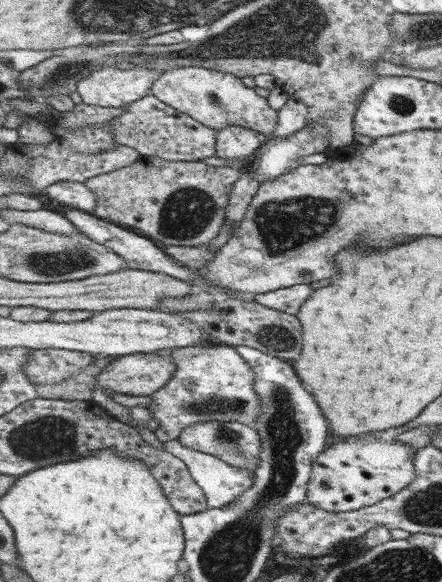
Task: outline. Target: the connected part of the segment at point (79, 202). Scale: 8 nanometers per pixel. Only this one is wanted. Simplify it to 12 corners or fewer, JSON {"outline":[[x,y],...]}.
{"outline":[[60,181],[45,193],[59,203],[93,213],[98,193],[84,183]]}

